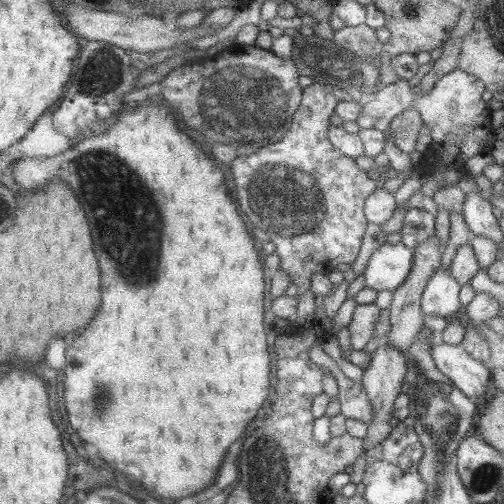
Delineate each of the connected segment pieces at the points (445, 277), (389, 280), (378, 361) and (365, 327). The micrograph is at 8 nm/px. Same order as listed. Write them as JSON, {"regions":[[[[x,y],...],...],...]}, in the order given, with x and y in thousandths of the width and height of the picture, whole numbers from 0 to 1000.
{"regions":[[[[871,530],[847,554],[833,587],[833,613],[843,625],[895,633],[915,611],[907,581],[913,563],[891,544],[893,534]]],[[[762,482],[728,514],[718,540],[724,569],[740,575],[782,575],[812,540],[819,494],[796,482]]],[[[758,679],[738,698],[732,708],[728,730],[718,736],[718,768],[732,792],[732,804],[736,804],[736,837],[728,841],[728,861],[722,869],[722,893],[732,887],[740,887],[744,881],[760,875],[776,859],[776,823],[780,812],[780,798],[788,784],[796,778],[796,762],[802,758],[802,742],[806,740],[806,708],[766,685],[766,679]]],[[[740,601],[706,603],[690,643],[694,694],[710,696],[740,667],[744,641],[750,637],[754,611]]]]}

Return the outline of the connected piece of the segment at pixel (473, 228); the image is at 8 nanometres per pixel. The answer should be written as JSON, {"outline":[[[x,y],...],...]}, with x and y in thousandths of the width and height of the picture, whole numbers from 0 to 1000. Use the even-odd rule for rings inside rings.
{"outline":[[[950,377],[935,379],[921,389],[919,413],[915,413],[915,427],[921,433],[921,440],[927,446],[931,460],[944,464],[952,470],[972,472],[984,484],[984,496],[988,496],[988,484],[996,474],[998,462],[990,458],[986,438],[974,423],[974,407],[966,397],[960,397],[958,383]]]}

